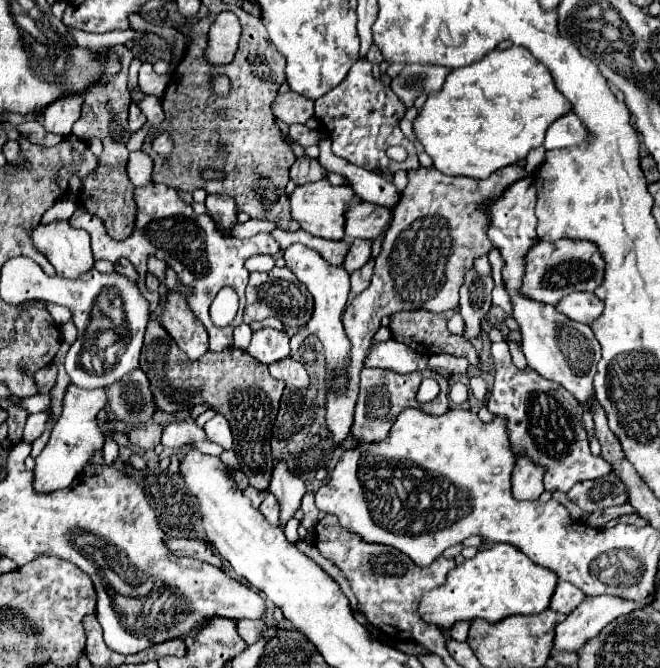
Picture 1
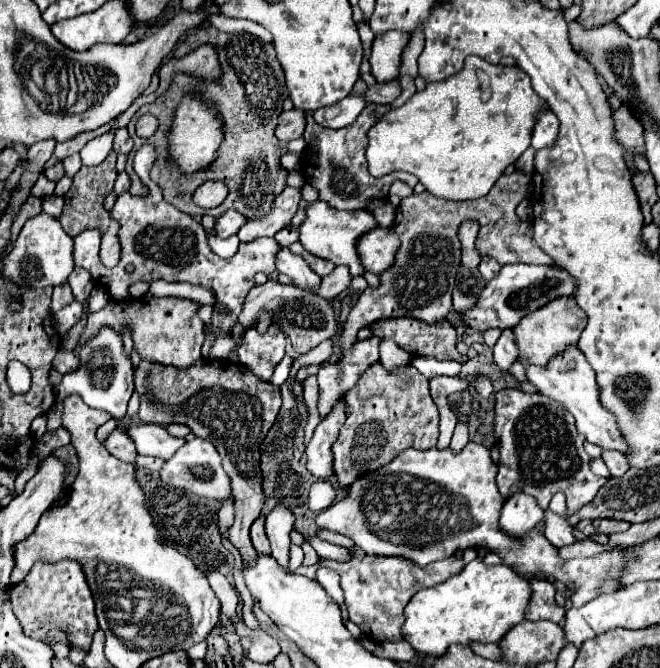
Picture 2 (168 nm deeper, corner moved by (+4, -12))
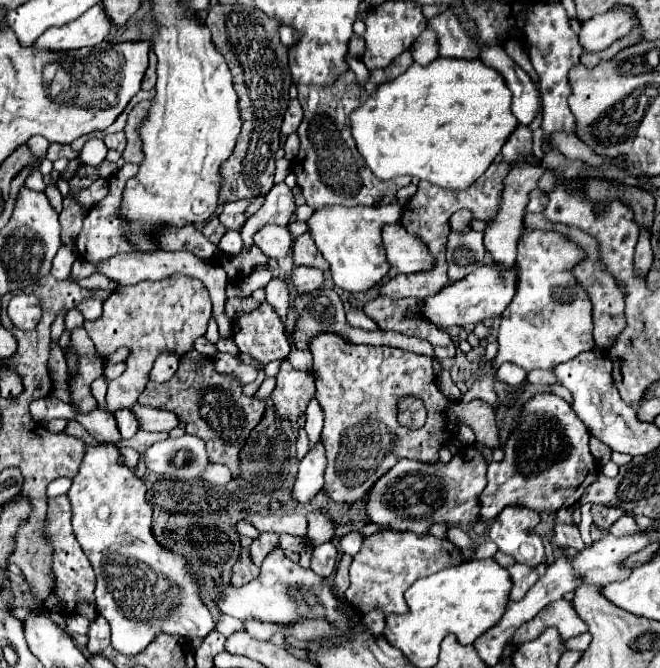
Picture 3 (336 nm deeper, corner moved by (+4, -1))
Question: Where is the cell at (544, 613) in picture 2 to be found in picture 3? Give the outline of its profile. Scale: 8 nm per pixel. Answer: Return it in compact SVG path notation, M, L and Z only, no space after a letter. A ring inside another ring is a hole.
M519 563L509 565L507 571L511 573L511 581L513 581L509 597L513 601L519 601L527 593L527 589L541 577L541 573L545 573L545 569L547 569L545 565L539 565L539 567L527 567L527 565L519 565Z

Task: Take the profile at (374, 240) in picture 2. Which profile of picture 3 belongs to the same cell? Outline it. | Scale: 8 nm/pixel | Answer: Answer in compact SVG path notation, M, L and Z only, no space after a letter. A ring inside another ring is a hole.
M387 225L383 229L383 247L387 251L387 261L399 273L419 273L433 269L435 261L429 257L429 249L425 243L411 233L407 233L401 225Z

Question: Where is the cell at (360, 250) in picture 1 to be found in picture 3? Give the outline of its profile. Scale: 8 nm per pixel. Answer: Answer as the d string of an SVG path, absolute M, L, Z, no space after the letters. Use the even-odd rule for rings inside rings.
M295 267L291 271L289 279L293 281L293 287L297 293L311 293L313 289L317 289L321 285L323 271L309 269L309 267Z

